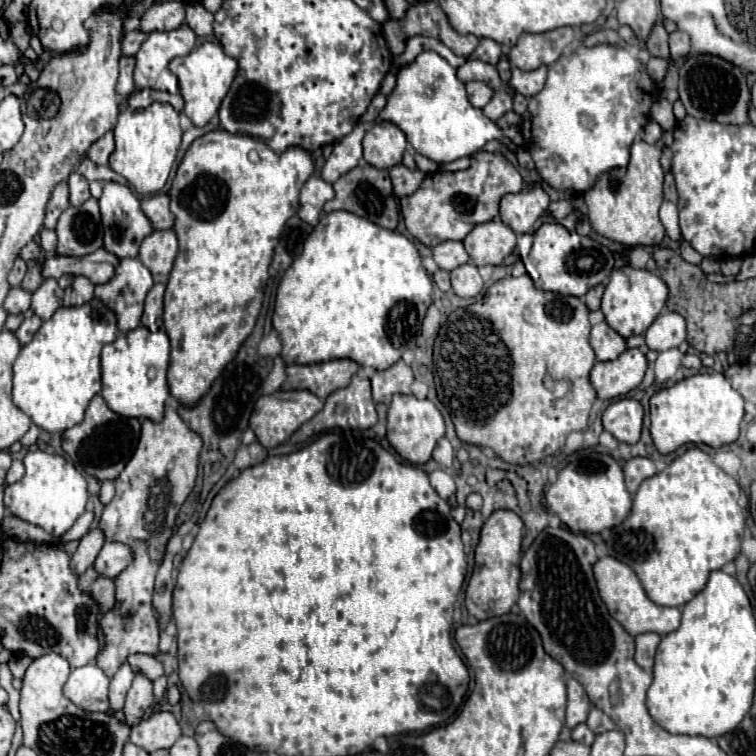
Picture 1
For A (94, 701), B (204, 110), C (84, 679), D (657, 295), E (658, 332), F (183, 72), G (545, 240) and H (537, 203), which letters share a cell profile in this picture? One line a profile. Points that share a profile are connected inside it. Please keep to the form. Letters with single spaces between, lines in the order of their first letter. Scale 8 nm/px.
A C
B F
D
E
G
H

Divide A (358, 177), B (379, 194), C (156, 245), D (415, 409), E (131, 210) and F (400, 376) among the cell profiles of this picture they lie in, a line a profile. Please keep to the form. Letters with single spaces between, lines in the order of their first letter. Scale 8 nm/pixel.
A B
C
D
E
F

